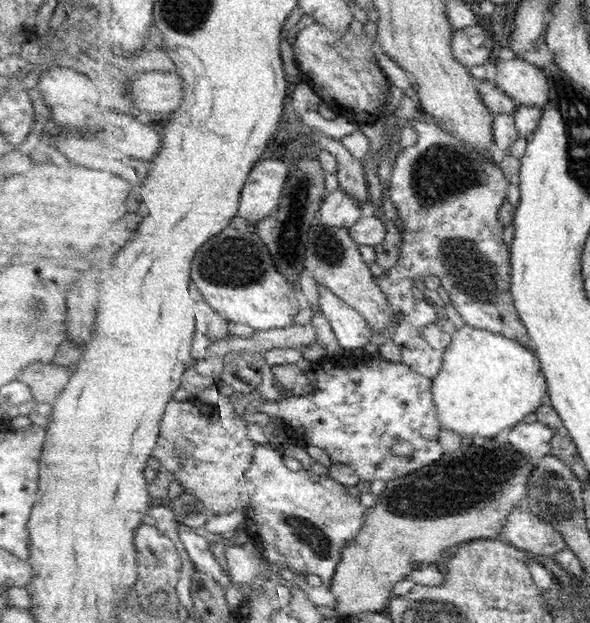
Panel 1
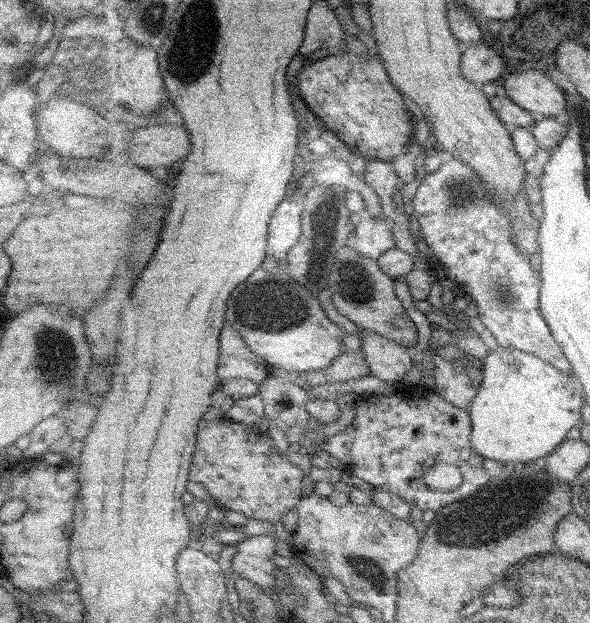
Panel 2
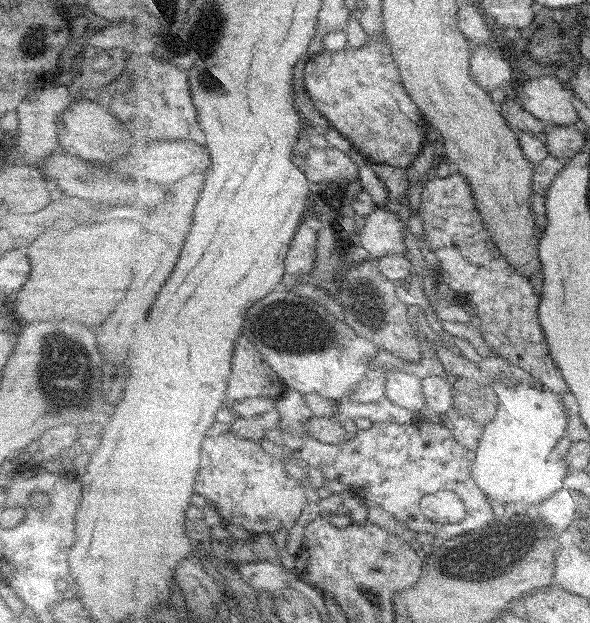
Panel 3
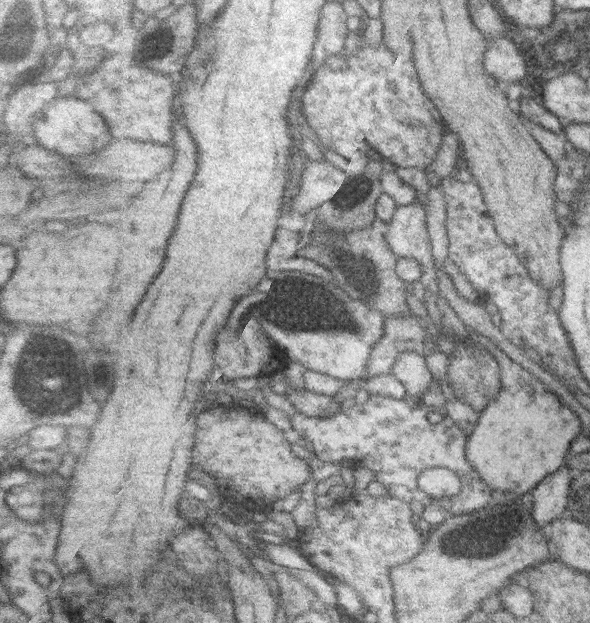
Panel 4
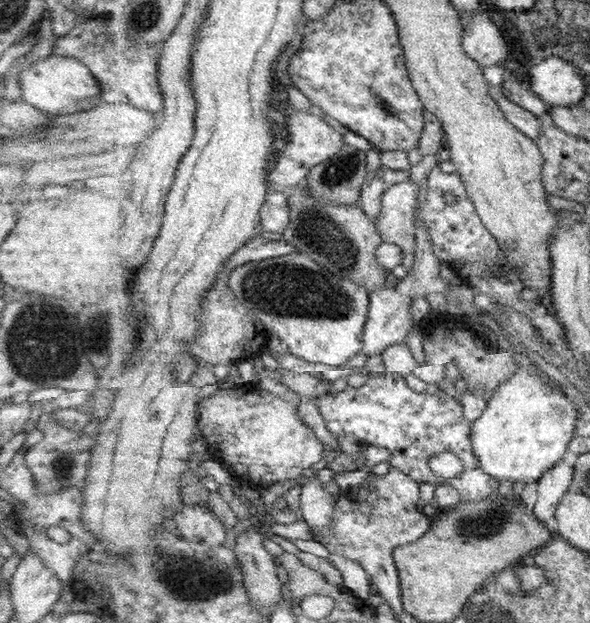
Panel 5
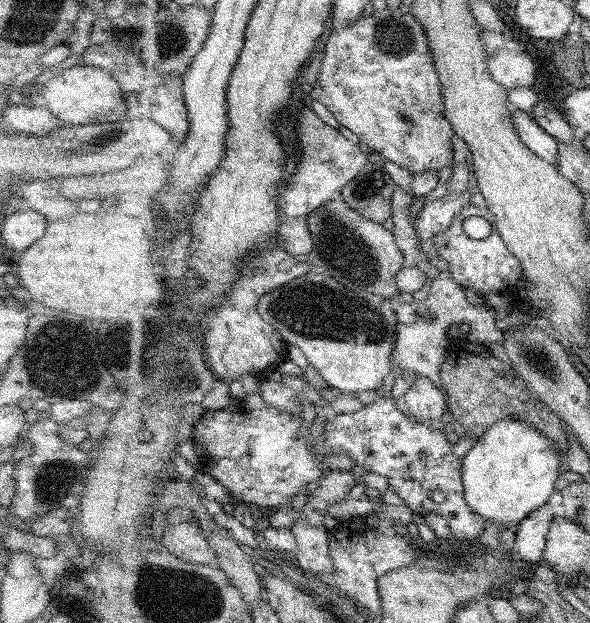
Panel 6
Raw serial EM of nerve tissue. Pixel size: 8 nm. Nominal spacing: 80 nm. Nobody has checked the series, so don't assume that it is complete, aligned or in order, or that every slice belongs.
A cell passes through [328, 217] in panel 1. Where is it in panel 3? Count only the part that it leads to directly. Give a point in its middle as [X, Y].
[383, 235]

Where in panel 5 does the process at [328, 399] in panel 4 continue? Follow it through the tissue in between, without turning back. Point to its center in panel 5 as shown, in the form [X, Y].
[299, 380]

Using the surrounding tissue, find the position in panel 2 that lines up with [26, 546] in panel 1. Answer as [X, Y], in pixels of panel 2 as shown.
[71, 582]

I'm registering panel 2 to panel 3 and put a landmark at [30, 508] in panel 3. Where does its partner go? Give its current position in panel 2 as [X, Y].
[27, 502]

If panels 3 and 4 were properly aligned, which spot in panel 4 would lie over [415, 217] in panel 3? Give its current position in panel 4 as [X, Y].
[431, 218]

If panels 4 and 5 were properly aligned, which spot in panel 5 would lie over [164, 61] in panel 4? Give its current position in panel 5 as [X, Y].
[159, 24]

